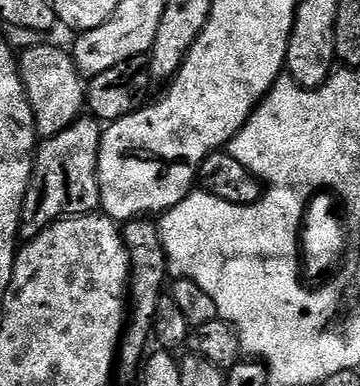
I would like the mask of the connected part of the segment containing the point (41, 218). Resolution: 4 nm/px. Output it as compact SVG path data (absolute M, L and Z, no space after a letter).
M81 115L70 127L66 127L66 131L62 131L53 137L43 138L39 142L36 156L32 162L32 178L28 184L28 190L24 196L22 203L22 215L20 216L20 237L24 239L31 239L39 235L43 229L49 229L55 221L62 221L65 217L83 217L89 213L97 212L100 209L100 177L96 173L98 171L98 159L100 158L100 139L102 136L101 122L97 121L91 115Z

